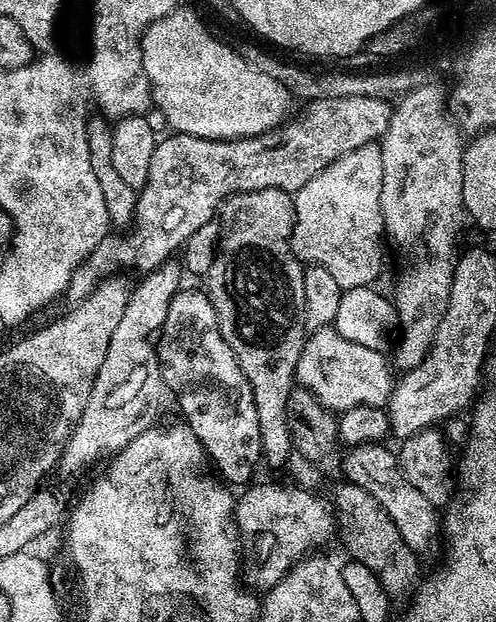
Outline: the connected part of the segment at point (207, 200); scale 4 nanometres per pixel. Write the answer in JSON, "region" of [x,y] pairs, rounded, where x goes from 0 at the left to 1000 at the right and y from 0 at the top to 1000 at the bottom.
{"region":[[[667,153],[661,159],[631,159],[611,167],[613,180],[595,191],[583,190],[571,201],[552,206],[550,211],[538,211],[528,217],[514,217],[502,223],[409,223],[407,220],[391,220],[389,217],[367,217],[361,214],[339,214],[339,219],[325,222],[317,228],[310,240],[310,252],[302,252],[302,278],[294,278],[294,297],[280,302],[274,317],[274,350],[262,360],[262,370],[256,375],[220,375],[210,386],[200,387],[192,394],[188,404],[173,420],[165,420],[165,426],[157,426],[157,432],[149,436],[149,445],[141,449],[141,458],[129,466],[125,481],[135,486],[135,492],[155,494],[173,477],[181,477],[188,465],[202,457],[204,452],[222,442],[248,437],[248,429],[268,429],[280,439],[296,439],[308,436],[319,426],[337,421],[353,407],[369,399],[371,391],[399,368],[407,368],[407,362],[429,357],[438,350],[440,341],[446,338],[448,328],[468,314],[480,310],[496,310],[498,307],[526,307],[528,304],[569,304],[583,310],[595,310],[601,304],[609,304],[609,297],[617,297],[617,291],[625,291],[625,285],[633,285],[641,278],[649,278],[649,272],[657,272],[657,265],[665,265],[673,259],[681,259],[681,252],[690,252],[698,246],[706,246],[714,240],[722,240],[740,230],[756,230],[764,225],[782,206],[782,196],[790,186],[792,167],[780,158],[762,153]]]}

